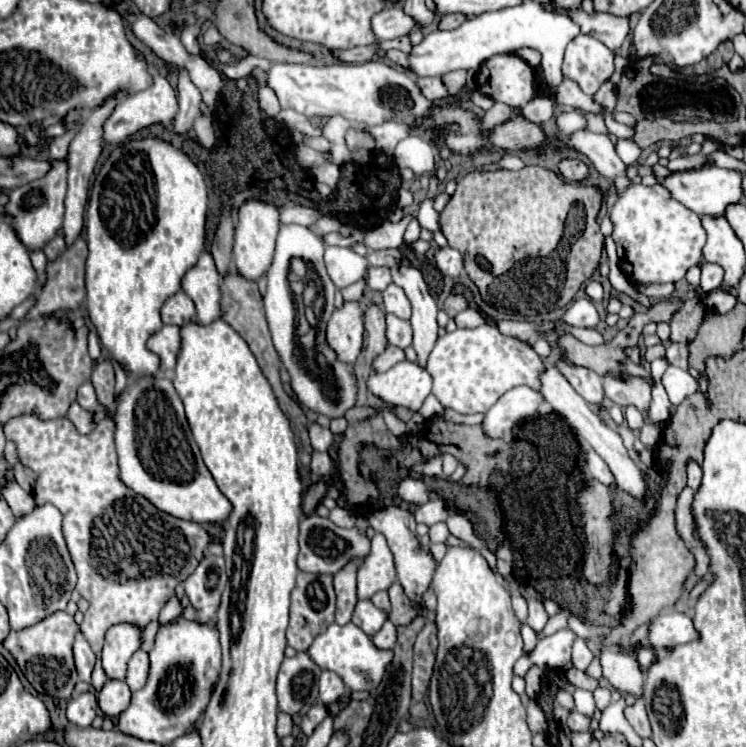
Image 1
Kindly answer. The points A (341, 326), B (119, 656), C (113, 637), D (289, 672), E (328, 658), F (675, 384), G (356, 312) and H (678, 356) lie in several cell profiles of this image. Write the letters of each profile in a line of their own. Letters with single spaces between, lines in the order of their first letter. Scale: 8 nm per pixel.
A G
B C
D
E
F
H

